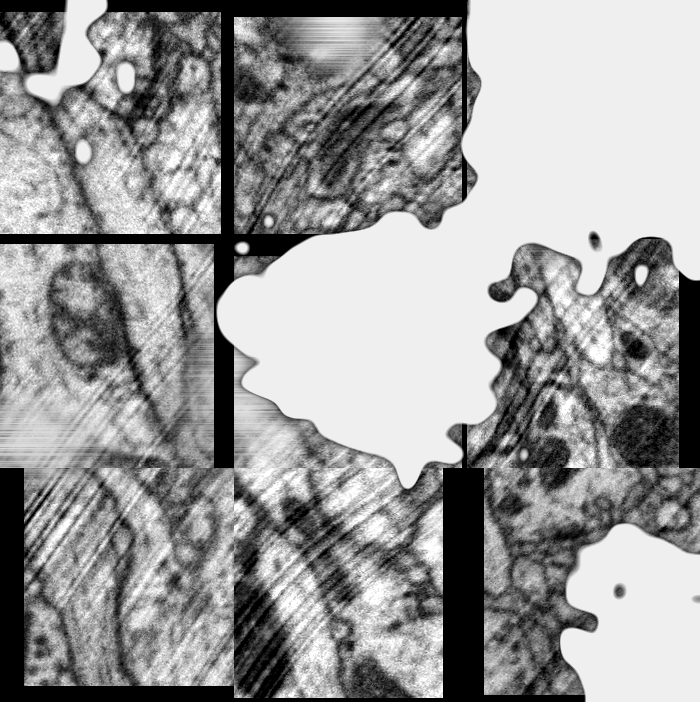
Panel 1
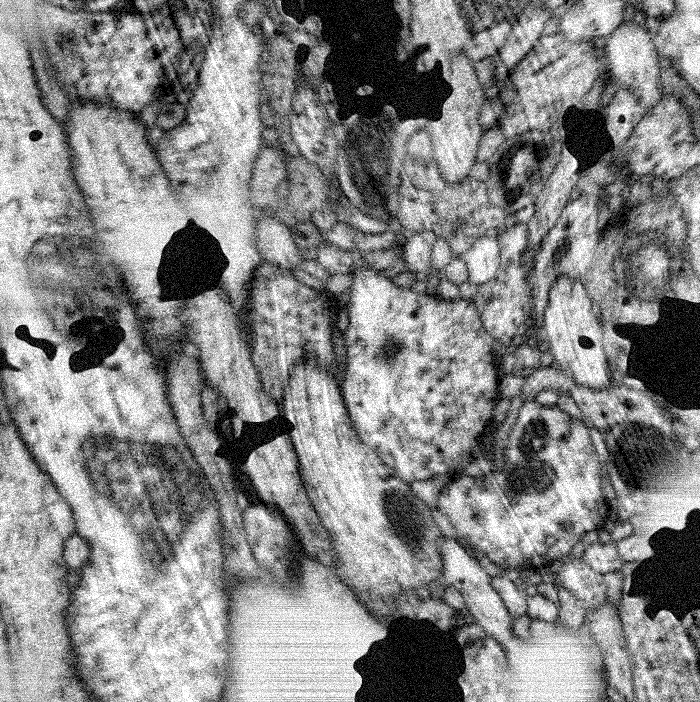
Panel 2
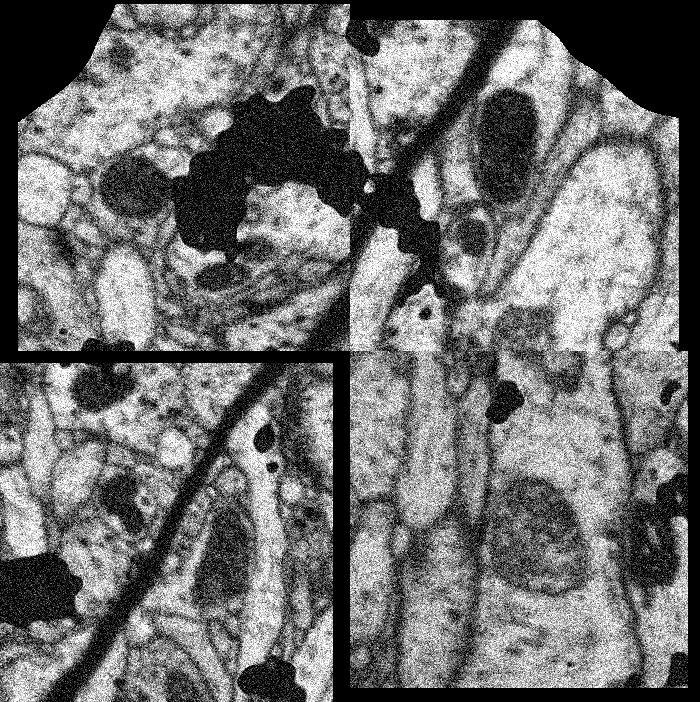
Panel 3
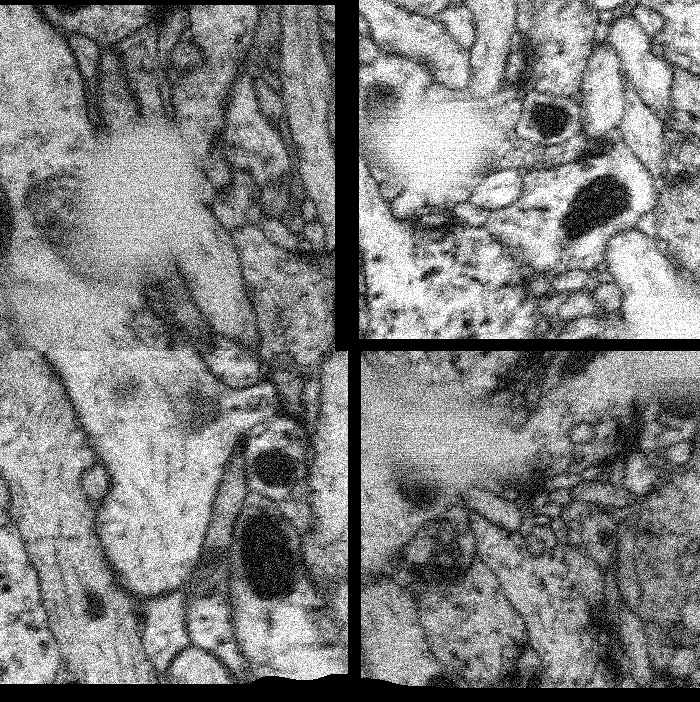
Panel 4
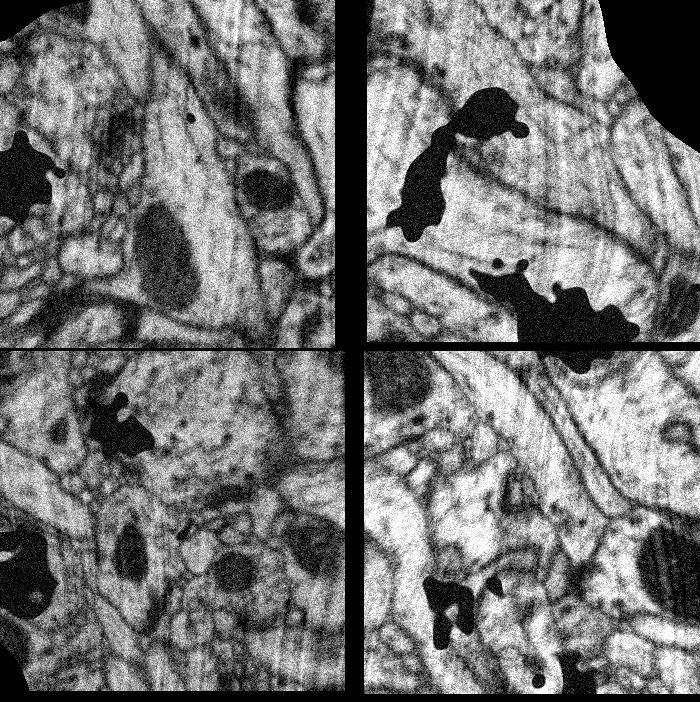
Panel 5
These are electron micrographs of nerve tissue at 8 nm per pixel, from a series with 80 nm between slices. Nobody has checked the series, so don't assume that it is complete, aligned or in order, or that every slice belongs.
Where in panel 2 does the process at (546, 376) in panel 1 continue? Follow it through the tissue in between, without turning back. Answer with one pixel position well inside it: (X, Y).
(550, 377)

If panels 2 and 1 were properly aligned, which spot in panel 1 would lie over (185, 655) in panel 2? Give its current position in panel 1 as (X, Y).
(210, 634)

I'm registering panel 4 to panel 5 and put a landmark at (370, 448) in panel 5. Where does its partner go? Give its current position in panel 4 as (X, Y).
(329, 265)

